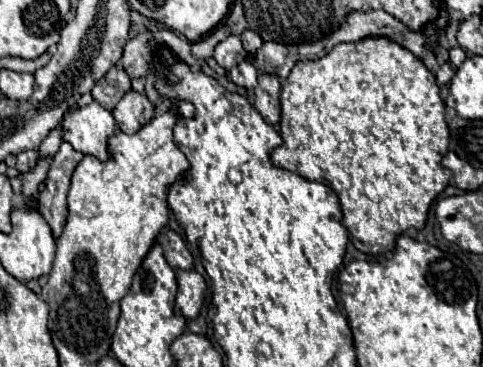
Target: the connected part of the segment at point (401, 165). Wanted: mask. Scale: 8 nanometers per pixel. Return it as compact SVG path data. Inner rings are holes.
M368 36L358 42L334 46L326 56L298 62L282 82L280 92L282 146L274 148L270 162L306 180L324 182L338 194L342 224L364 254L384 254L394 248L396 236L408 228L424 228L432 200L448 186L450 170L442 166L450 132L436 76L410 50L390 38Z

